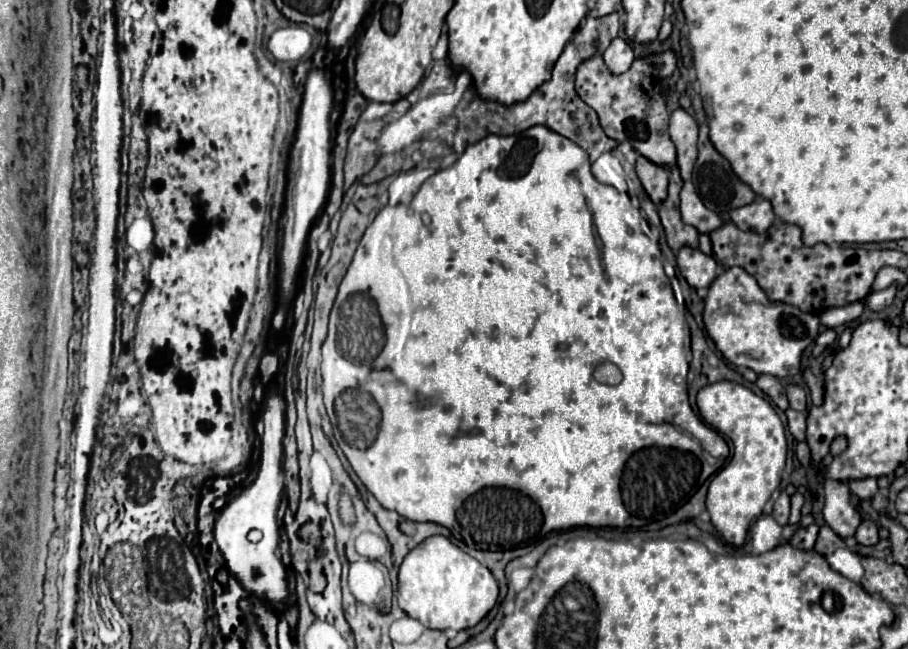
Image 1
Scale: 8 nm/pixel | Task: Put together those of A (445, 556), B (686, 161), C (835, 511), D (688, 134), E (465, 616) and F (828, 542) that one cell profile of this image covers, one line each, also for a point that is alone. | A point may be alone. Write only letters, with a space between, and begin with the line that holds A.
A E
B D
C
F

